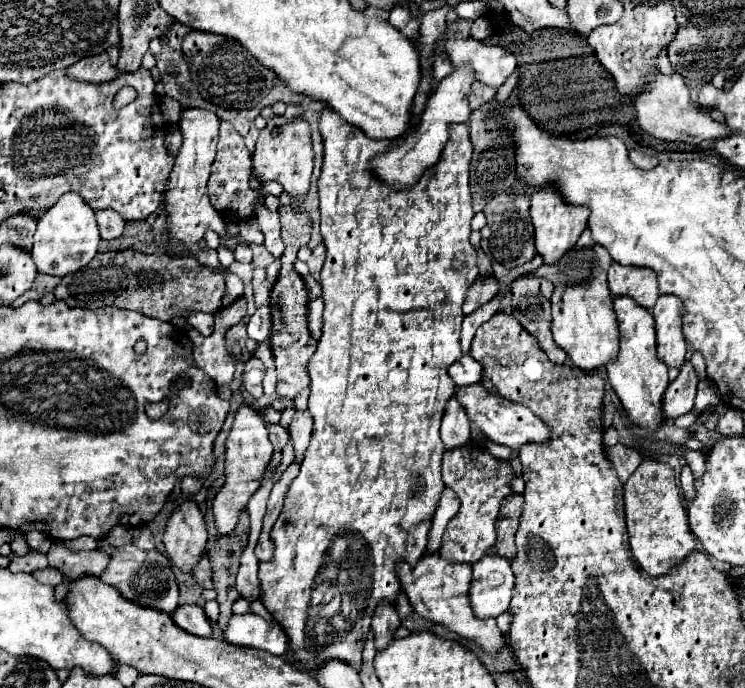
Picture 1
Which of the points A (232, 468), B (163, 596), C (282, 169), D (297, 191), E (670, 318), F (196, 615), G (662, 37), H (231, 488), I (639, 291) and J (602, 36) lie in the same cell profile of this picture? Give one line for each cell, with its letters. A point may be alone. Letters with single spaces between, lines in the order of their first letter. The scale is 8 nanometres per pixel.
A H
B
C D
E
F
G J
I

